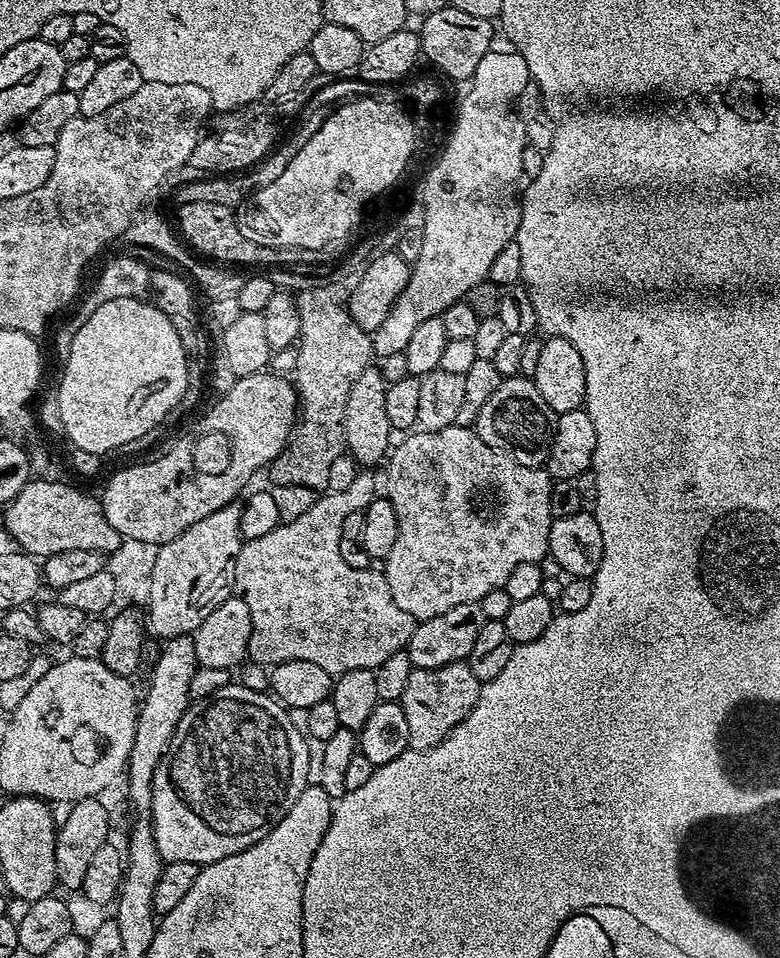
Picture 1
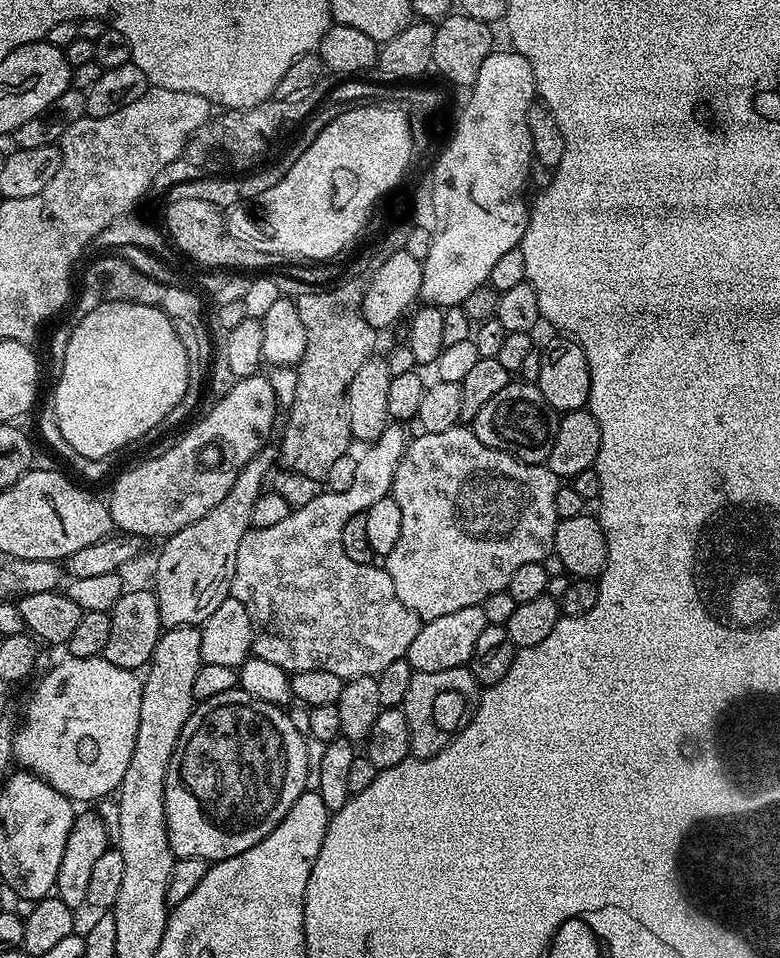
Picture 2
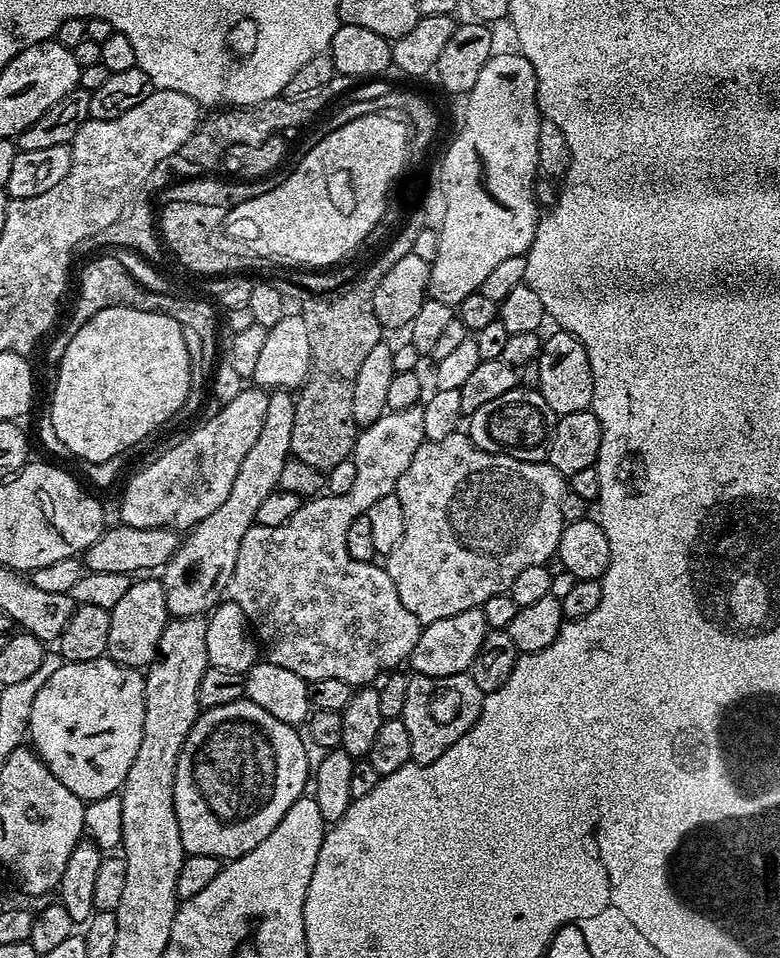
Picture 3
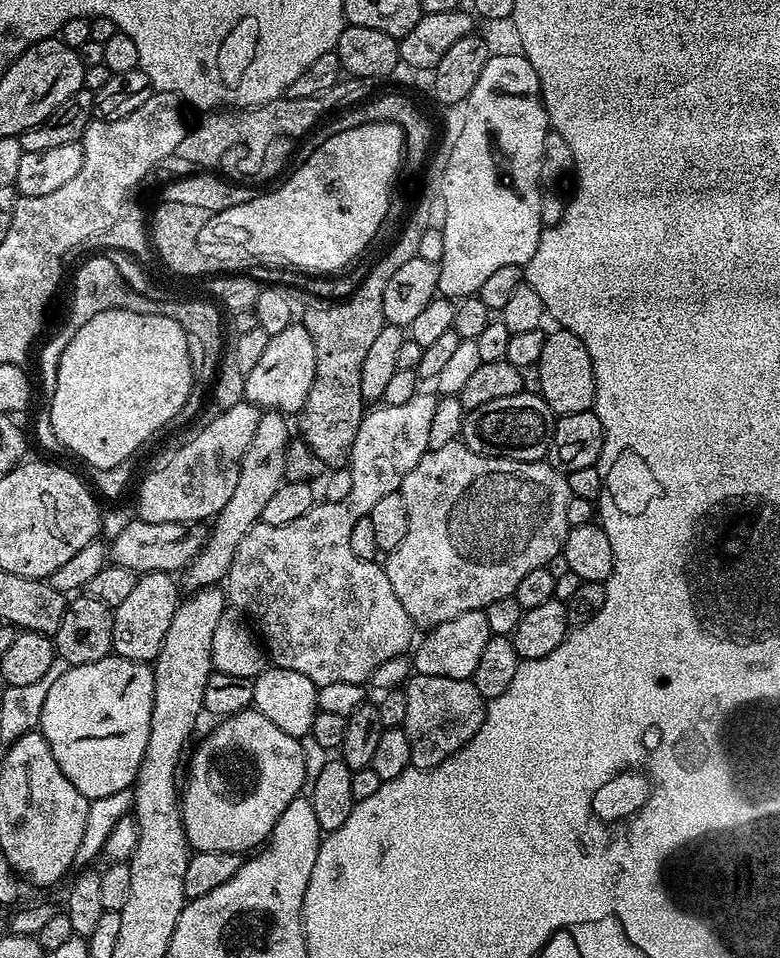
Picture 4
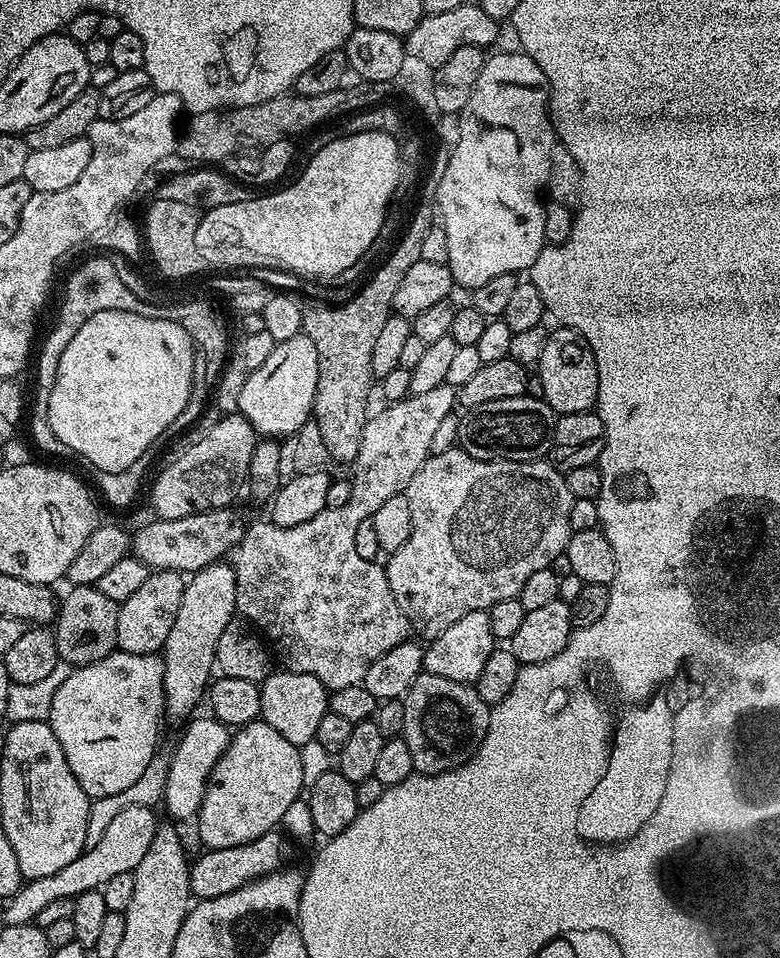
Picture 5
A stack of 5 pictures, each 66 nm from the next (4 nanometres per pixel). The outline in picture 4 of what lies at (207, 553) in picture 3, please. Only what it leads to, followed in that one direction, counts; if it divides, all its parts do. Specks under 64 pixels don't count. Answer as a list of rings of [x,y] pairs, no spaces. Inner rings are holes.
[[[266,410],[261,413],[258,428],[246,448],[246,453],[243,454],[234,493],[219,514],[213,517],[212,524],[215,527],[209,531],[203,550],[183,571],[182,577],[184,576],[185,584],[183,587],[187,591],[193,592],[199,588],[213,587],[227,577],[238,543],[253,525],[259,523],[263,507],[266,506],[271,495],[278,490],[278,486],[285,483],[286,454],[292,441],[292,434],[286,420],[287,417],[280,412]]]

